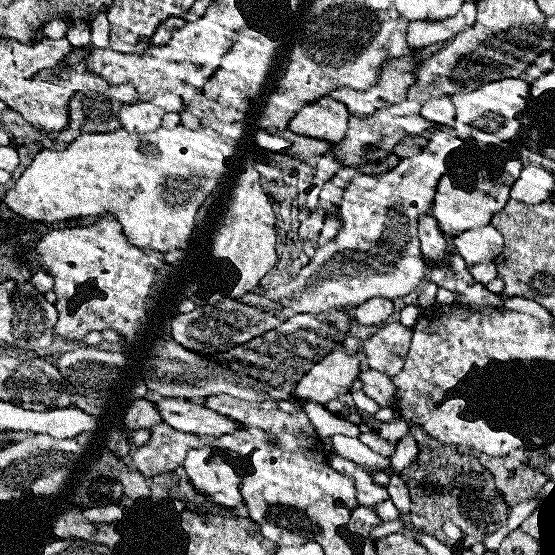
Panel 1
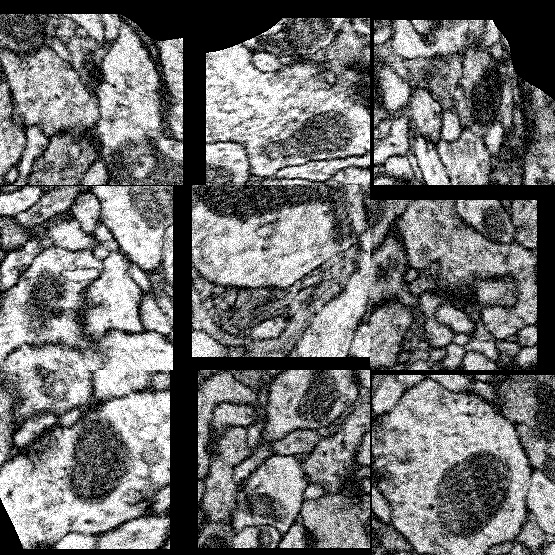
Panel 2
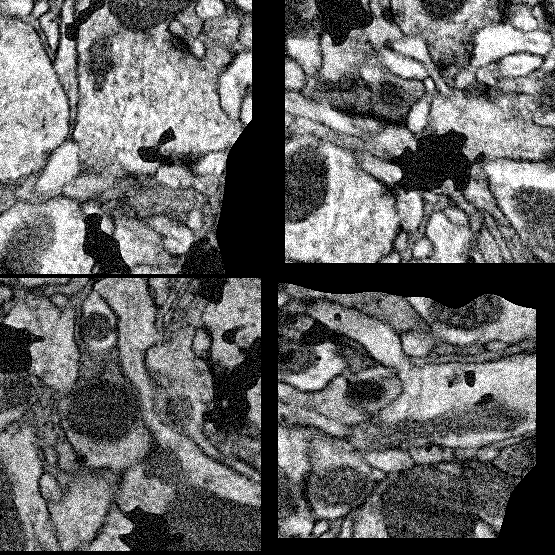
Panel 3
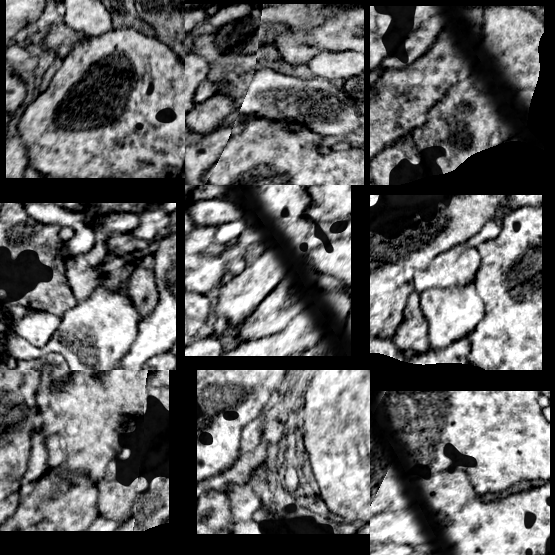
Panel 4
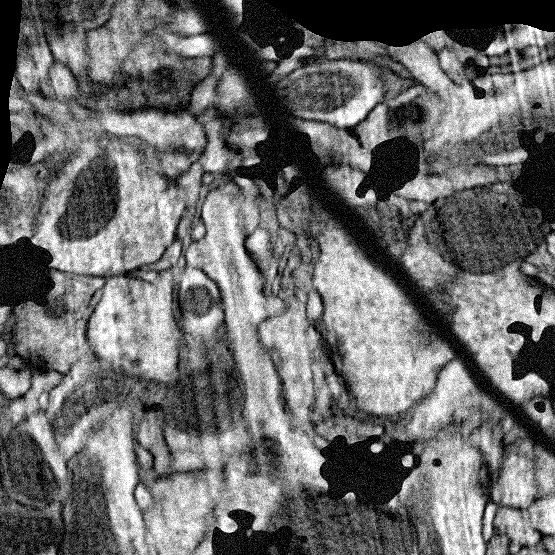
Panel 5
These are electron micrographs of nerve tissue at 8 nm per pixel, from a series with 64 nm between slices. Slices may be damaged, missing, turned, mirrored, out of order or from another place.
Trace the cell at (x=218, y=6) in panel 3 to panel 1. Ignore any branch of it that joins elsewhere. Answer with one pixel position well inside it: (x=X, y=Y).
(x=20, y=317)

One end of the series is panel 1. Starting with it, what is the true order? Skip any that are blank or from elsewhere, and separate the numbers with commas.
1, 4, 2, 5, 3

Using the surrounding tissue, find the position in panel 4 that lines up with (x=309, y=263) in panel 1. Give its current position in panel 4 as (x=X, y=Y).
(x=276, y=390)

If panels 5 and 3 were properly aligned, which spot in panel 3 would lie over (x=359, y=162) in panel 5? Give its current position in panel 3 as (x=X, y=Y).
(x=324, y=426)

